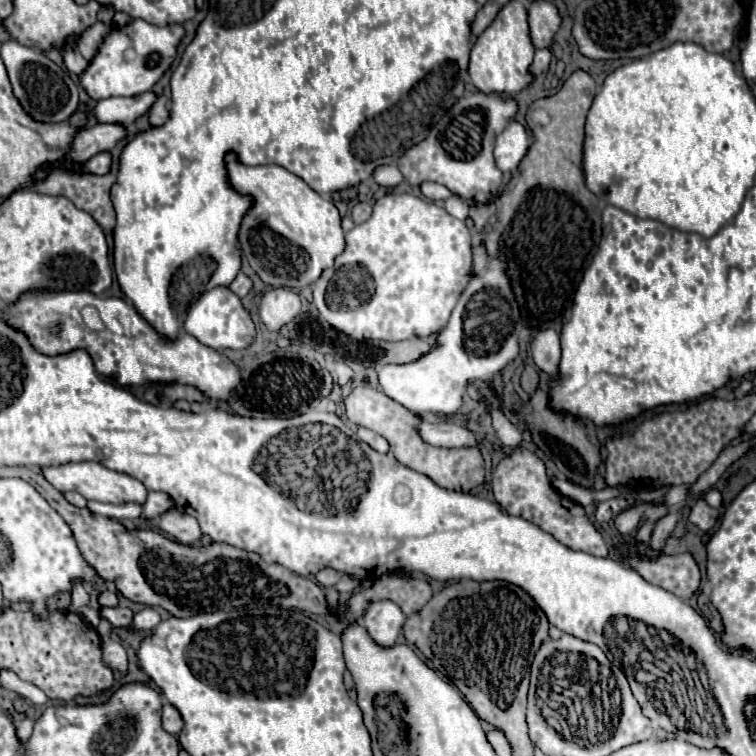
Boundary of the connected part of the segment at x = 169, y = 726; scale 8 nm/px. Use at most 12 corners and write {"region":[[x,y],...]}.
{"region":[[164,703],[162,725],[172,735],[180,733],[178,709]]}

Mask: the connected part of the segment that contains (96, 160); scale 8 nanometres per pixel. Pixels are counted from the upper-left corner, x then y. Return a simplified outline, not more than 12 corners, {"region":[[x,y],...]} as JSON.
{"region":[[98,153],[82,163],[80,173],[106,175],[110,153]]}

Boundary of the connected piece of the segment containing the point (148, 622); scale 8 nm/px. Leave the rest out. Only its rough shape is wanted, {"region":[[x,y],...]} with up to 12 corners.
{"region":[[152,607],[134,615],[134,631],[152,631],[162,619]]}

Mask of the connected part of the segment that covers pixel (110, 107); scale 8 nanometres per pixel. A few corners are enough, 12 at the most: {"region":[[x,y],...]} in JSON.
{"region":[[156,95],[100,99],[92,113],[98,123],[132,123]]}

